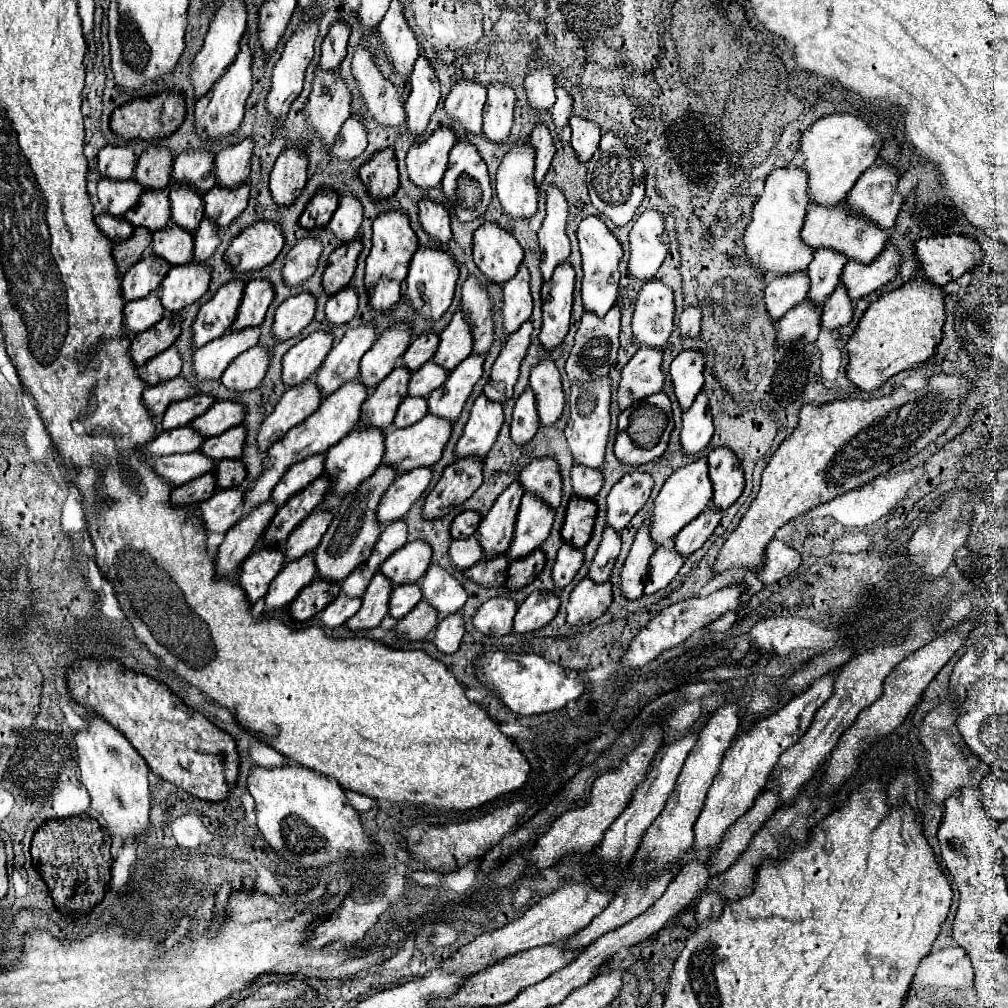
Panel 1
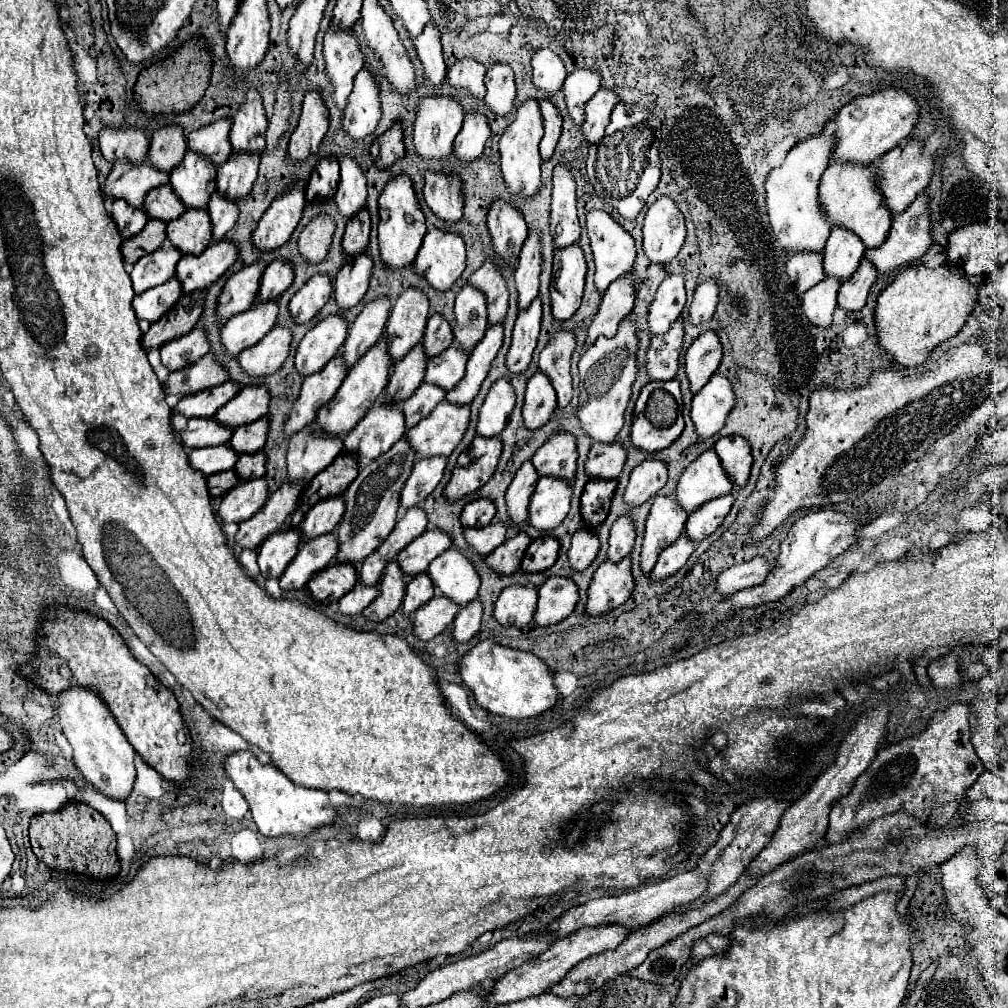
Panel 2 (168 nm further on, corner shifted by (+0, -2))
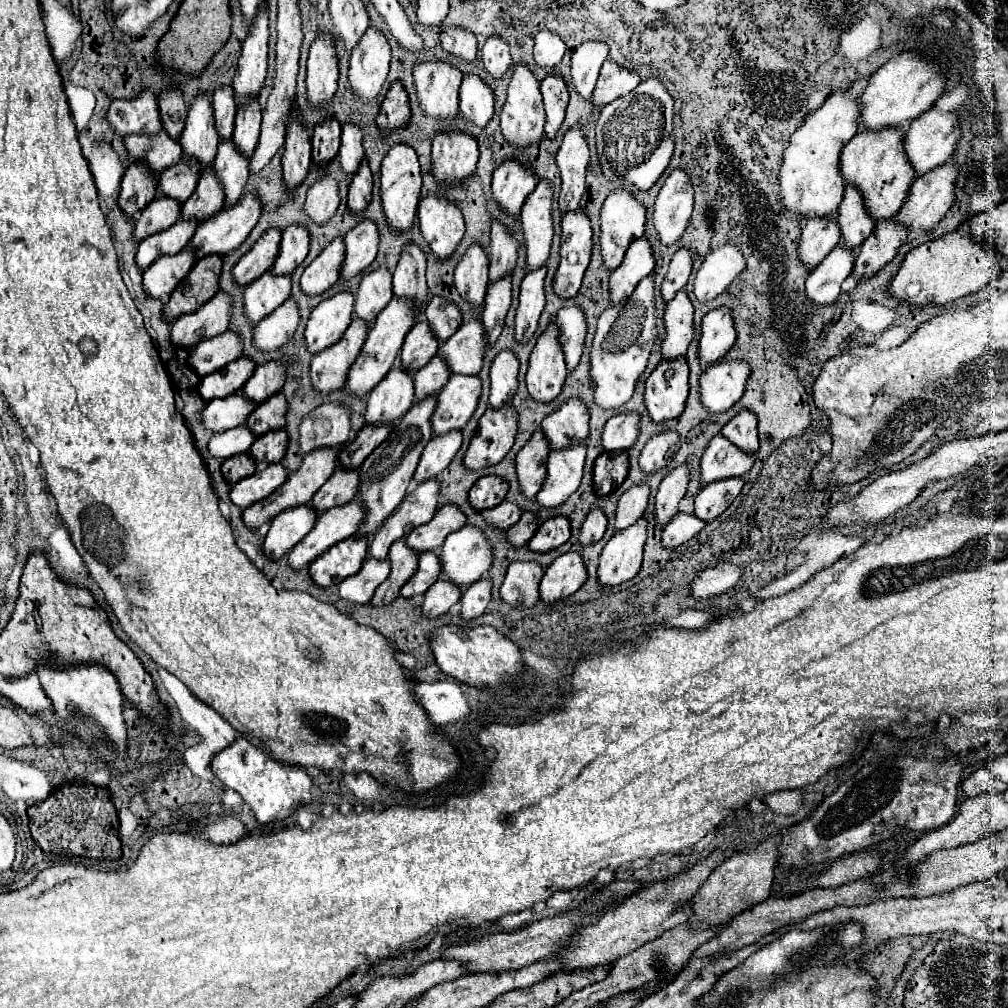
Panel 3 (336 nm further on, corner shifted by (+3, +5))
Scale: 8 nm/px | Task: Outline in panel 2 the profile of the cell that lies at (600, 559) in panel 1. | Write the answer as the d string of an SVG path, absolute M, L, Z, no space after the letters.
M619 517L613 527L611 527L611 537L609 537L609 561L621 561L635 543L635 523L631 517Z

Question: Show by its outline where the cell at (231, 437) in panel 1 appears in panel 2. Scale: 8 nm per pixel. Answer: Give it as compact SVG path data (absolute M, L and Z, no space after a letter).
M261 417L247 425L239 425L231 437L231 447L237 453L257 453L265 445L267 433L269 433L267 417Z

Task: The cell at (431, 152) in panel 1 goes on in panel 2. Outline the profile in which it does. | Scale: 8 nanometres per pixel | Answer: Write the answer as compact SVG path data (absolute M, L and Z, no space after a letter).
M421 97L413 135L417 153L433 159L447 157L461 131L463 115L463 107L453 97Z

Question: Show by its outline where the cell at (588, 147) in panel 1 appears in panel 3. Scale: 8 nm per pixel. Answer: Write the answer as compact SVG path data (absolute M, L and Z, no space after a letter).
M606 60L600 70L600 78L596 82L596 88L594 88L592 104L594 104L594 108L602 108L602 106L610 104L612 100L616 100L618 96L630 94L638 84L640 84L638 74L628 72L626 68Z

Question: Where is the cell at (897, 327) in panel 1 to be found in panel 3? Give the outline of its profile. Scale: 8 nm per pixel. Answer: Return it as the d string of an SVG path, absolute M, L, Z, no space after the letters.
M950 232L938 240L912 248L888 284L888 294L910 306L944 306L982 290L1000 272L998 252L988 244L974 244L968 234Z

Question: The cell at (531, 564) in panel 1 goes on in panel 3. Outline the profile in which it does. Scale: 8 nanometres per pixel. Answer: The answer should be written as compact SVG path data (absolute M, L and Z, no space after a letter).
M564 516L546 520L538 526L534 538L530 538L528 548L532 552L550 552L562 546L570 538L570 522Z

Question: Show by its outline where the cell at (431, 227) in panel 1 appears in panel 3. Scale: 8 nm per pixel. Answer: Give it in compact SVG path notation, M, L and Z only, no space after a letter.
M462 132L436 134L432 140L432 176L440 186L464 182L476 170L478 144Z

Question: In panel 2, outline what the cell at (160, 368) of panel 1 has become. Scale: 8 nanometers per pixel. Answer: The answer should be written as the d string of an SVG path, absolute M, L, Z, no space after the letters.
M195 327L187 335L161 345L161 361L169 371L177 371L201 359L205 353L209 353L209 349L211 347L205 329Z

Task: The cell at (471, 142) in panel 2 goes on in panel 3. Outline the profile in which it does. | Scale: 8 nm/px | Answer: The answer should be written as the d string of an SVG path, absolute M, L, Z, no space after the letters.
M464 76L460 86L460 114L484 128L494 114L494 94L478 76Z

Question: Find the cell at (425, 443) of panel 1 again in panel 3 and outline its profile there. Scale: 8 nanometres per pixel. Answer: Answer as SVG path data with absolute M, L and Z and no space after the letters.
M452 374L448 384L438 392L436 410L430 418L434 434L462 430L476 410L480 396L480 378Z

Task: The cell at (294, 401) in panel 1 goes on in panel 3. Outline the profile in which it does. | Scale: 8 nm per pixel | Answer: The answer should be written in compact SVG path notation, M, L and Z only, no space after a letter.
M352 320L344 336L330 348L316 354L310 364L310 380L316 392L334 392L340 390L346 382L346 372L356 360L364 338L368 334L368 324L362 320Z

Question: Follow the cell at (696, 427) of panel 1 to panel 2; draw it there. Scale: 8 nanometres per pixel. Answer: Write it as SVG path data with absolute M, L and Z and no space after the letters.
M715 373L709 383L693 397L691 419L697 427L697 433L703 439L715 435L725 425L733 405L735 393L731 381L725 375Z

